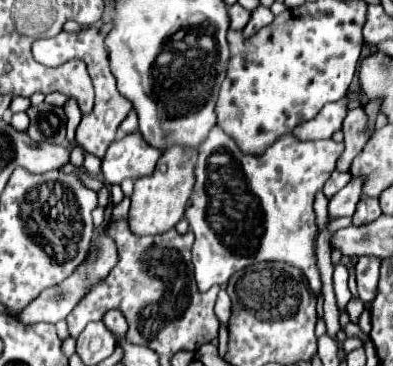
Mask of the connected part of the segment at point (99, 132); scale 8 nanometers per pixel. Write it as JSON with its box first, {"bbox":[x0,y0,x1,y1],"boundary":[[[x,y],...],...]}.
{"bbox":[32,26,132,158],"boundary":[[[98,26],[92,28],[84,28],[80,32],[60,32],[54,38],[40,38],[32,44],[32,56],[36,62],[44,64],[48,67],[56,67],[68,60],[80,58],[86,62],[88,66],[88,74],[94,82],[94,92],[96,92],[96,104],[94,110],[88,116],[82,116],[82,122],[76,130],[76,142],[92,156],[96,158],[104,158],[106,148],[114,142],[116,138],[116,130],[122,124],[122,120],[128,116],[128,112],[132,110],[132,102],[124,96],[120,96],[120,92],[116,90],[116,80],[110,72],[108,66],[108,54],[106,54],[106,44],[104,44],[104,34],[100,32]]]}

